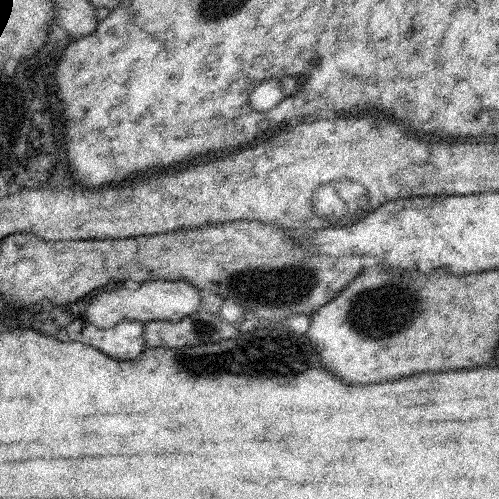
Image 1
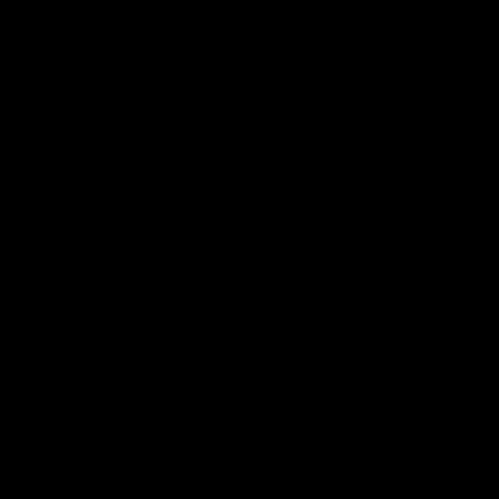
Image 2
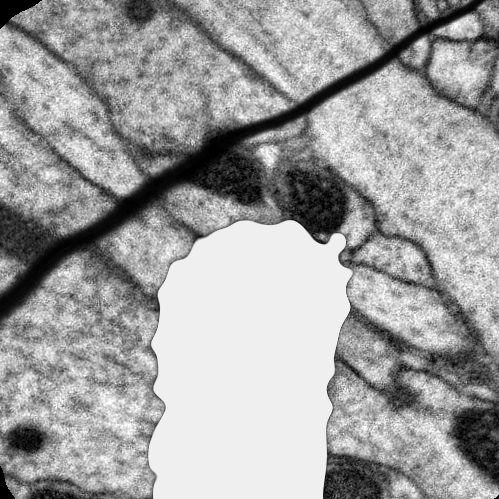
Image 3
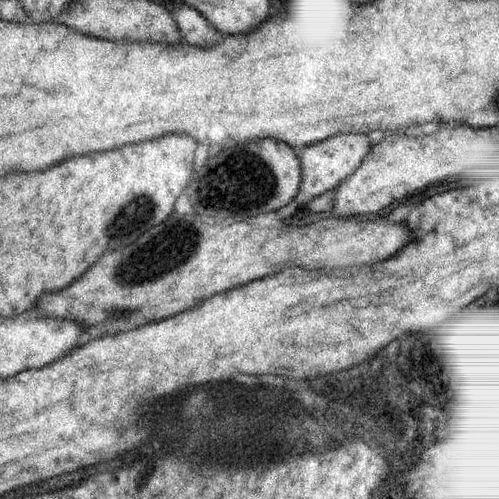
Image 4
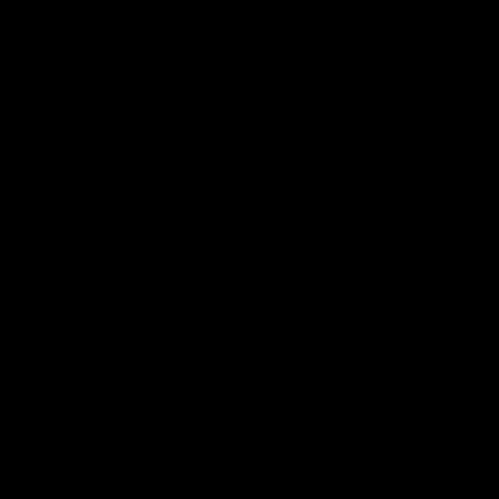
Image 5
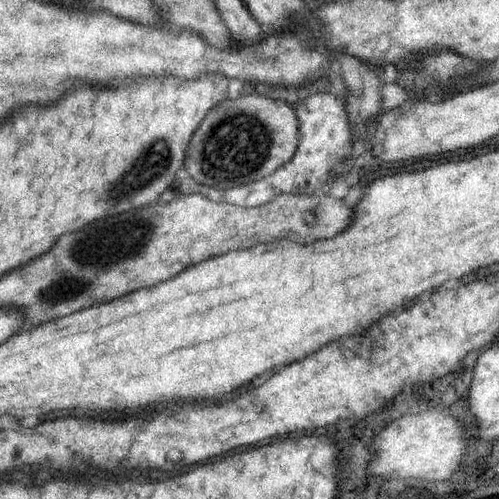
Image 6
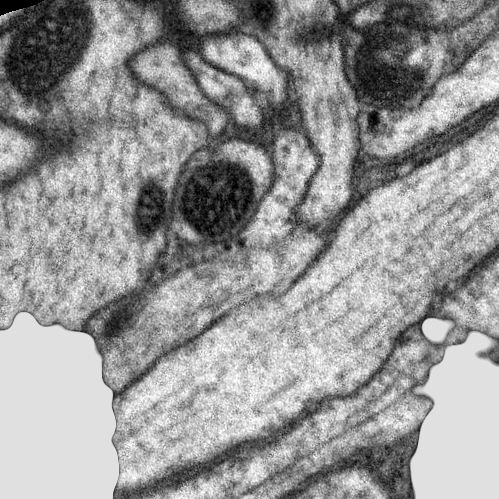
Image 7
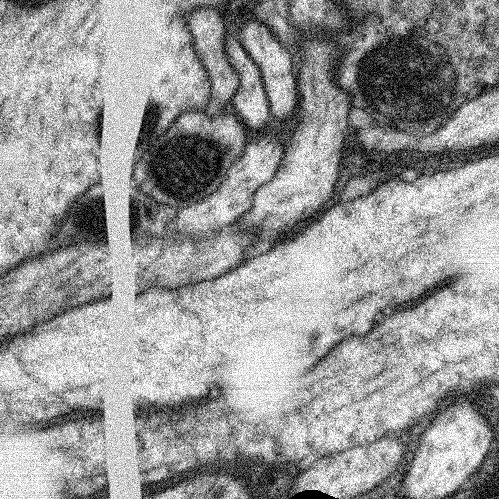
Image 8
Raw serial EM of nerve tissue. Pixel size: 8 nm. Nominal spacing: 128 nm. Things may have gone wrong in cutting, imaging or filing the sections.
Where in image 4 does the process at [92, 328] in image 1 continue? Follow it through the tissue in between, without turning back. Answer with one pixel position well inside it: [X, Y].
[324, 165]

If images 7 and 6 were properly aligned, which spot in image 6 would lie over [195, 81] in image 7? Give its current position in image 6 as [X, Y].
[234, 34]

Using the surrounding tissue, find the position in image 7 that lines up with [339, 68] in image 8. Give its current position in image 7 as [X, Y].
[329, 75]

